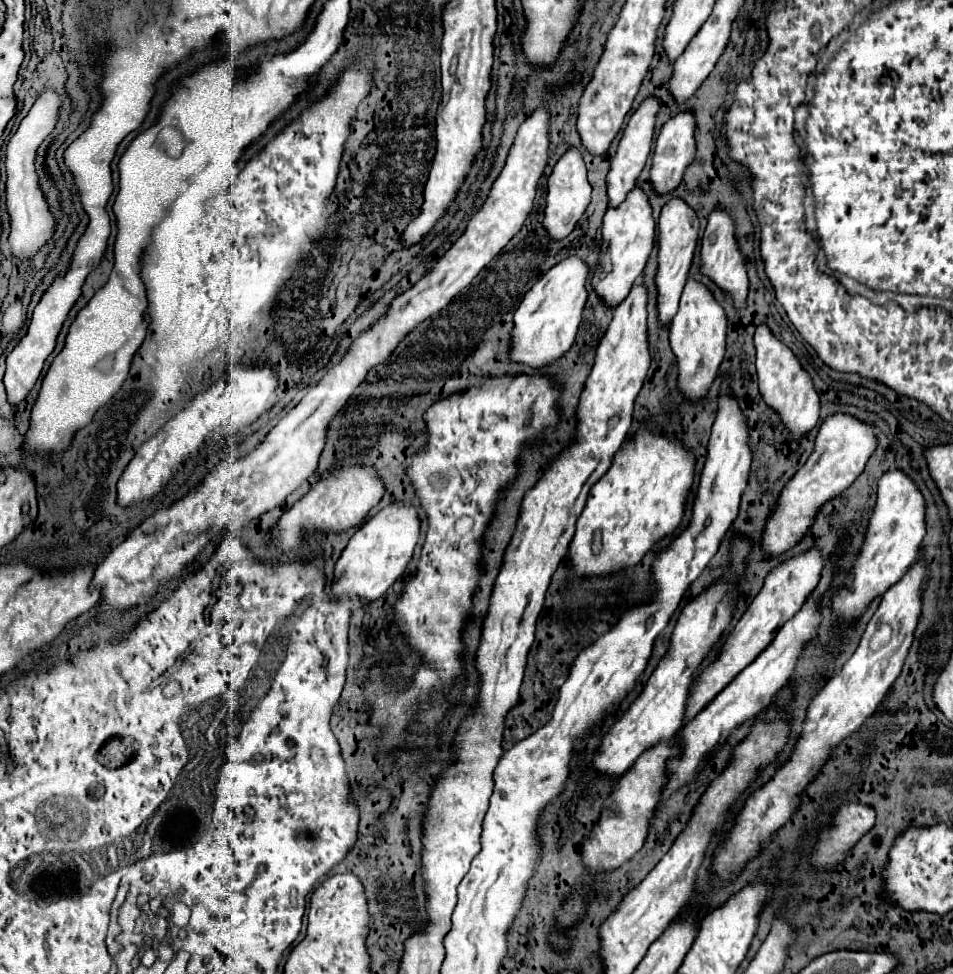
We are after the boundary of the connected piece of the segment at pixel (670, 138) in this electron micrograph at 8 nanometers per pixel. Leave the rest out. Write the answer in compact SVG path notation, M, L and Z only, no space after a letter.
M689 111L675 115L673 119L669 119L663 125L663 129L655 141L653 163L651 163L651 171L649 171L649 183L657 195L667 195L679 187L687 165L695 157L695 135L693 133L695 133L695 119L693 119L693 113L689 113Z

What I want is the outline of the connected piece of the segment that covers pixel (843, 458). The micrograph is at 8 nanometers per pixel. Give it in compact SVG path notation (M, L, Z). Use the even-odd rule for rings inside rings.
M837 413L825 419L819 429L813 455L783 487L777 503L773 505L765 521L765 529L761 535L763 557L779 557L793 549L811 531L821 507L833 497L839 497L863 473L863 467L873 455L875 447L877 439L871 425L865 425L859 419L845 413Z

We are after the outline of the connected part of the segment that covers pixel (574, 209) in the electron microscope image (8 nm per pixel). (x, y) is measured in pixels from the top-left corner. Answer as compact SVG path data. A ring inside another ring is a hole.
M569 149L557 161L547 181L547 205L545 205L545 219L541 225L551 241L561 241L573 231L575 223L581 219L581 215L589 205L589 197L591 197L591 185L587 181L587 169L585 169L583 157L579 151Z

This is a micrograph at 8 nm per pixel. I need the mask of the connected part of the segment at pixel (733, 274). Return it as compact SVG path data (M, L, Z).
M713 211L709 221L707 221L705 233L701 235L699 271L703 275L707 275L725 295L731 297L735 309L745 307L745 299L747 299L747 293L749 293L749 279L747 279L745 265L743 265L743 257L737 249L737 241L733 237L733 221L731 221L729 213L725 213L725 211Z

